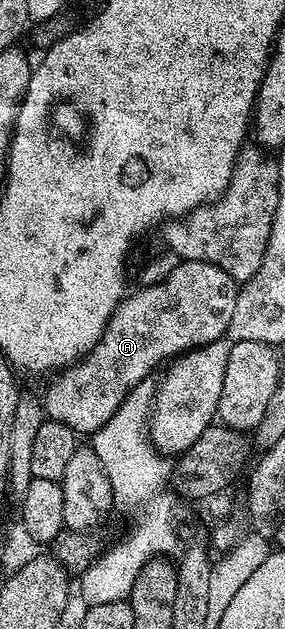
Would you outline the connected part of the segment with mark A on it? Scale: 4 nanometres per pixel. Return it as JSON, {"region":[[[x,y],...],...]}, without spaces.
{"region":[[[181,260],[161,283],[141,286],[138,292],[130,291],[107,322],[103,338],[85,355],[85,359],[78,360],[50,379],[54,380],[50,382],[46,394],[43,394],[46,417],[63,422],[81,436],[91,436],[98,432],[115,414],[131,389],[150,379],[149,374],[153,368],[159,367],[164,360],[172,361],[193,349],[215,342],[225,334],[231,314],[234,313],[238,287],[238,281],[233,280],[231,274],[211,264]]]}

